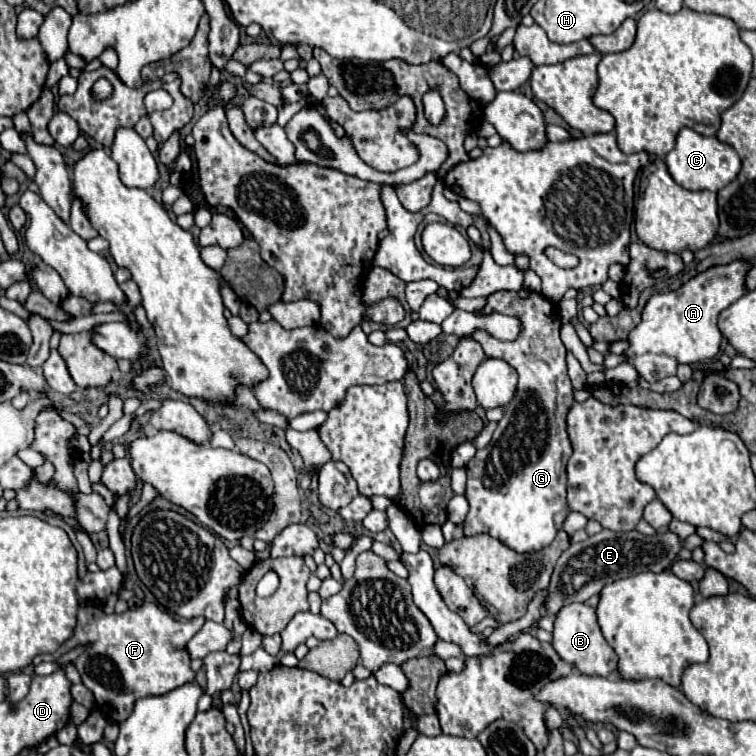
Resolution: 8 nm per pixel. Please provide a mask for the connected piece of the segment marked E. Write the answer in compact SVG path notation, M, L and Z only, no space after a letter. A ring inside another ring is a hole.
M603 529L601 533L589 537L587 541L581 543L571 543L567 551L561 553L551 585L549 585L549 601L547 601L547 611L557 613L563 605L575 603L575 601L587 601L591 595L597 595L603 585L609 585L611 581L619 581L623 577L637 575L641 571L651 571L651 573L661 573L665 571L679 555L683 543L679 537L671 531L657 533L655 537L641 535L639 531L625 531L625 533L615 533L609 529Z

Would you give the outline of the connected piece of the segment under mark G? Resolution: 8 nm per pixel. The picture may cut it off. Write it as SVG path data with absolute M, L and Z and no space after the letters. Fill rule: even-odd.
M521 289L521 291L495 291L487 297L487 303L481 311L481 315L489 313L503 313L517 317L521 321L521 331L515 341L499 341L487 331L477 329L471 333L471 339L475 339L487 357L499 357L505 359L511 367L519 373L519 385L513 401L505 407L503 419L497 423L497 429L493 433L493 439L489 441L487 449L477 451L477 455L467 463L467 499L469 499L469 513L463 523L463 533L467 537L487 533L507 547L515 549L517 553L535 553L543 547L547 547L557 531L561 529L569 507L567 507L567 465L573 449L567 429L565 429L565 415L573 401L573 387L567 377L567 365L565 355L567 349L561 343L559 329L561 329L561 317L557 311L557 305L553 305L547 297L541 293ZM557 415L563 415L563 425L557 423Z

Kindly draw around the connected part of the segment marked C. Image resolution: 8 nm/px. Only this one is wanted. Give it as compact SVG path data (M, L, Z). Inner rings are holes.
M689 127L679 131L677 145L671 153L667 153L665 163L667 163L669 175L673 177L673 181L689 191L703 191L703 189L719 191L725 185L729 185L741 169L741 159L735 153L735 149L731 149L731 145L721 143L717 137L699 135L697 131Z

